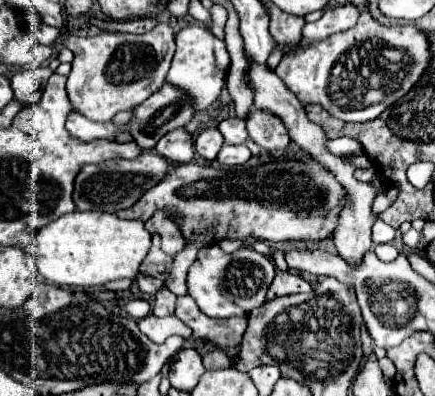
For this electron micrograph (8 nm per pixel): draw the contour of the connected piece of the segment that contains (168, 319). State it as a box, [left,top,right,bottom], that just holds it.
[138,314,192,342]

